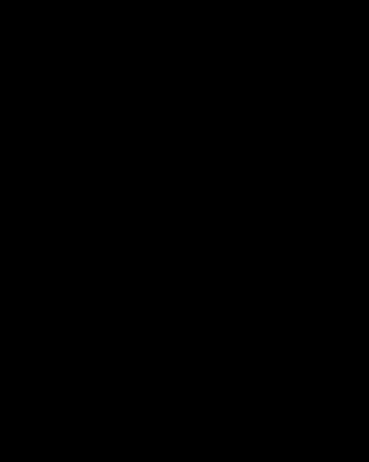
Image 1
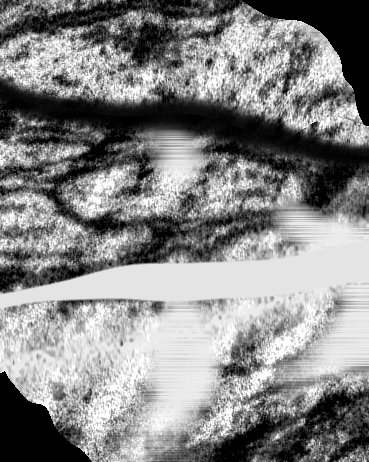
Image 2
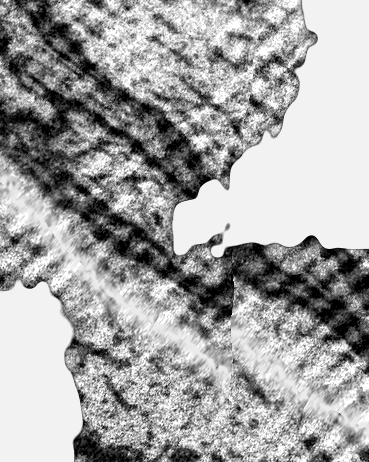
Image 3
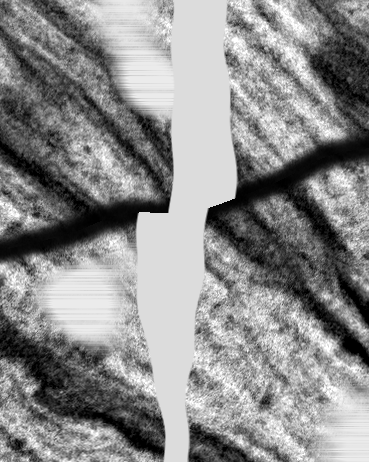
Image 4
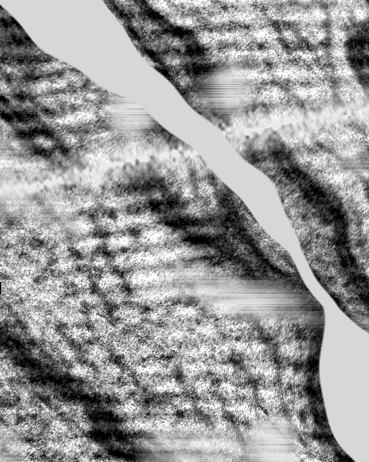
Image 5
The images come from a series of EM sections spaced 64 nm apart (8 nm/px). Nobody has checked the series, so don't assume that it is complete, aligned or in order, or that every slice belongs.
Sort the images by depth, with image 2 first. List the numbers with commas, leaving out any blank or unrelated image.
2, 4, 3, 5

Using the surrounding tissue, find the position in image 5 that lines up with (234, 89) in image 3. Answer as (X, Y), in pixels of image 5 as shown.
(273, 26)

